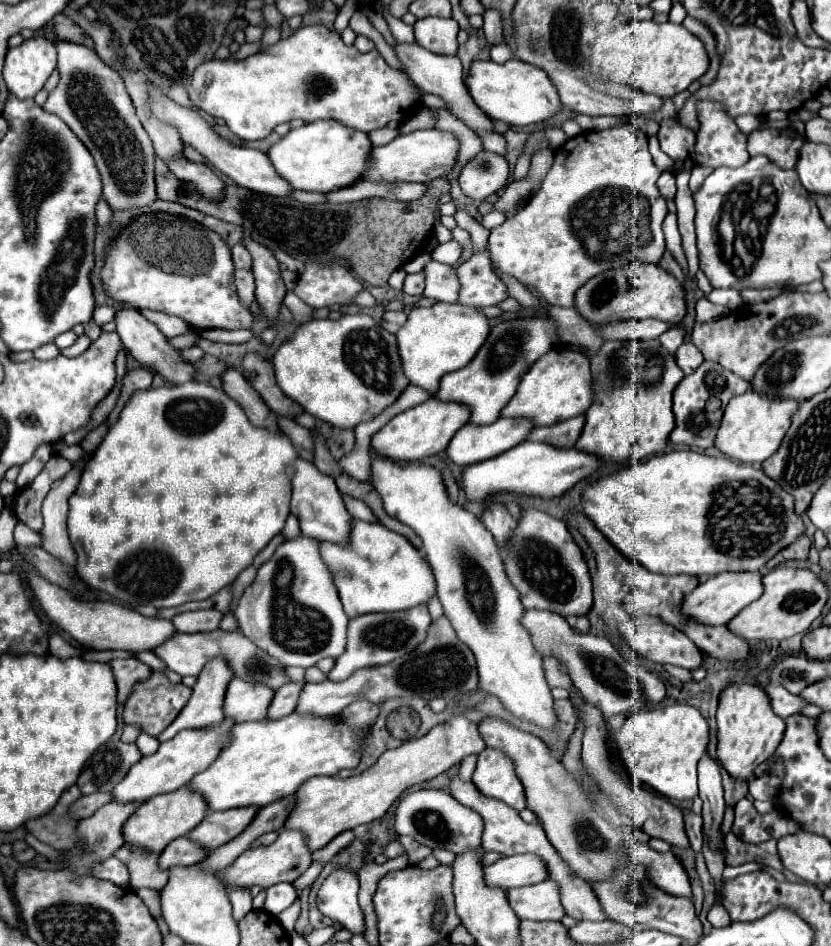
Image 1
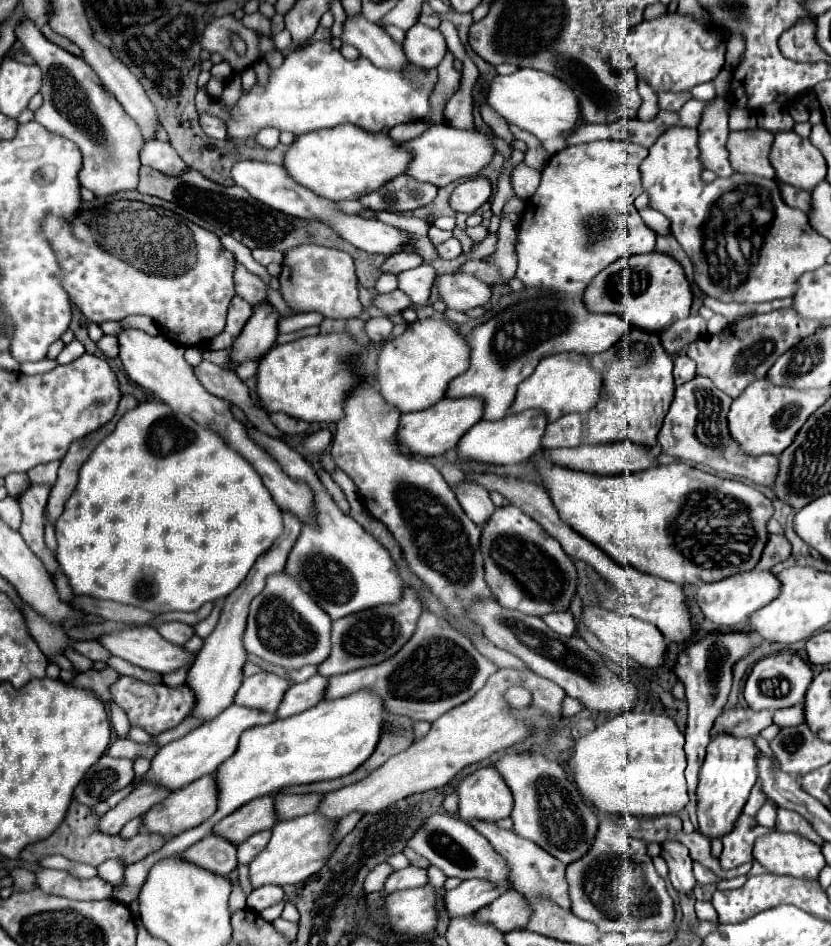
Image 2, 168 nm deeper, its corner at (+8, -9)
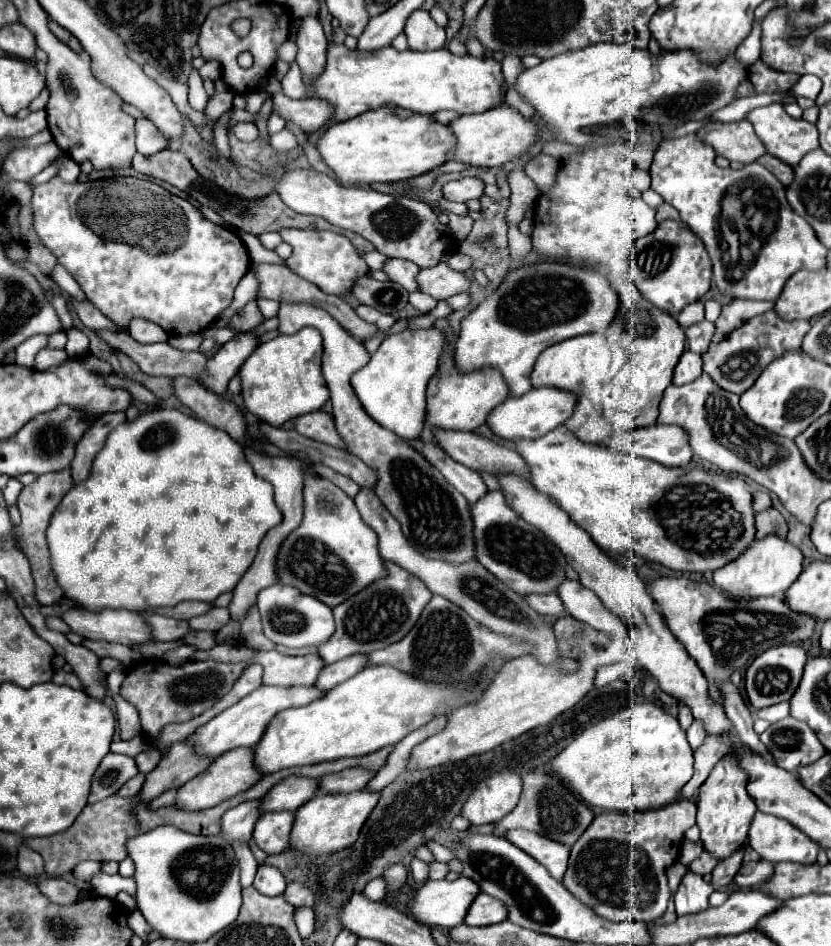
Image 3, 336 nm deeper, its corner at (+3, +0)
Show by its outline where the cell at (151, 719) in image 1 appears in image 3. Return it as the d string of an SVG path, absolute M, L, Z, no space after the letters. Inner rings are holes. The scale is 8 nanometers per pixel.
M207 660L207 662L185 662L183 666L173 668L169 664L145 662L141 666L131 668L131 672L121 684L119 694L137 708L143 734L157 736L165 724L191 720L193 716L199 716L201 712L211 708L221 696L225 696L225 692L231 690L231 686L241 676L245 666L247 662L225 664L225 662ZM189 694L193 694L193 700Z

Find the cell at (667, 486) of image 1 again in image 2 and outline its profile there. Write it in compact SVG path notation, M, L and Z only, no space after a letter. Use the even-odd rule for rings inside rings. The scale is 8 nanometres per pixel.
M540 449L540 459L536 459L536 465L540 467L538 473L548 497L568 527L600 547L614 561L636 567L642 573L664 577L666 581L678 585L712 583L754 569L768 541L766 521L772 517L774 509L772 501L764 493L740 481L720 479L688 467L686 463L658 465L646 471L624 475L594 475L556 465L548 461Z

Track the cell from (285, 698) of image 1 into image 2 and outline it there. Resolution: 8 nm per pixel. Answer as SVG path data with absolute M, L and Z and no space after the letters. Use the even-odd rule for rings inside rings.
M314 675L314 677L310 677L304 683L294 683L286 691L284 701L280 703L280 707L276 711L278 719L292 717L296 713L306 711L308 707L314 707L320 699L324 699L326 687L328 687L328 679L326 677L320 677L320 675Z

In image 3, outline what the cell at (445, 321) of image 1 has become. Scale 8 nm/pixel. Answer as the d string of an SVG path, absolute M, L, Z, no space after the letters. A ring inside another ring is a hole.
M437 326L387 334L379 350L371 356L369 364L361 368L361 372L353 374L351 386L365 412L377 420L377 424L405 440L413 440L425 426L425 388L429 380L439 372L439 360L447 352L447 336Z

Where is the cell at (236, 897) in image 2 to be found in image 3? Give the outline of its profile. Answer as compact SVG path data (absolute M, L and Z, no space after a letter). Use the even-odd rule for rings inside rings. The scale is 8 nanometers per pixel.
M235 844L235 856L239 862L239 870L241 870L241 880L239 880L241 888L249 888L257 872L257 862L247 844Z

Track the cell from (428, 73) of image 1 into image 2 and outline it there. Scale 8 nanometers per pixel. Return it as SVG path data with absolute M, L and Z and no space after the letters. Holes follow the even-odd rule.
M360 13L346 17L340 39L342 43L354 45L376 67L406 69L410 65L404 57L402 45L394 43L382 27L366 21L366 17L362 17Z

